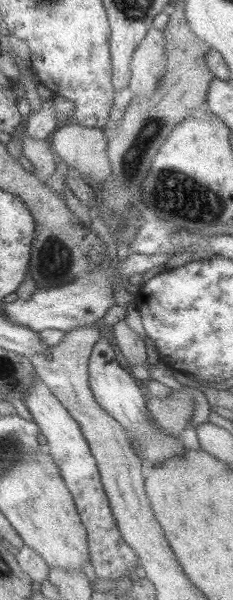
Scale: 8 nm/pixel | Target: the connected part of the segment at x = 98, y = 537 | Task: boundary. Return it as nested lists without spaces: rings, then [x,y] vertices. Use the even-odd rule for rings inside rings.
[[[39,377],[26,397],[28,398],[24,398],[23,402],[32,414],[33,421],[37,423],[39,430],[46,437],[50,447],[49,452],[60,469],[62,480],[71,492],[78,514],[86,528],[89,555],[96,576],[106,581],[116,581],[126,575],[135,577],[138,555],[130,548],[129,544],[124,542],[118,525],[116,525],[116,519],[109,505],[109,498],[103,489],[97,460],[82,434],[81,426]]]

